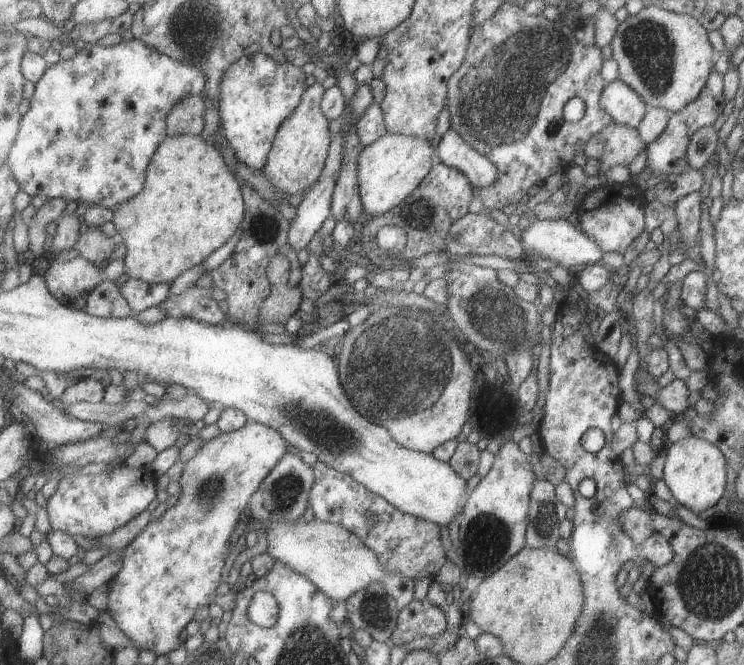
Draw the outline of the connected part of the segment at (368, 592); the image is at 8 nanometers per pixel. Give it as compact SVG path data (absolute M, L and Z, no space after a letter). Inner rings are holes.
M371 582L344 603L353 629L365 630L381 643L398 636L397 600L387 594L383 582Z

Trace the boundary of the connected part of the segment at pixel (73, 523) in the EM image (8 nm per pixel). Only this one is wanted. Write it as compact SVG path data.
M121 466L105 474L73 474L63 477L47 508L54 531L89 539L107 536L145 512L158 499L156 478L146 467Z

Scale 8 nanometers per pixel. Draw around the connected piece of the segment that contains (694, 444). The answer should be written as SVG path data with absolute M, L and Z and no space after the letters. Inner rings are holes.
M692 435L666 446L662 480L671 492L672 501L698 514L715 507L722 497L727 480L725 465L725 458L717 446Z

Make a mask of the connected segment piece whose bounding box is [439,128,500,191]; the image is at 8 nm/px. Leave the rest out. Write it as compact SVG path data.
M450 128L440 140L440 161L467 174L474 190L483 190L485 186L495 186L500 177L497 166L483 154L480 154L465 138Z

